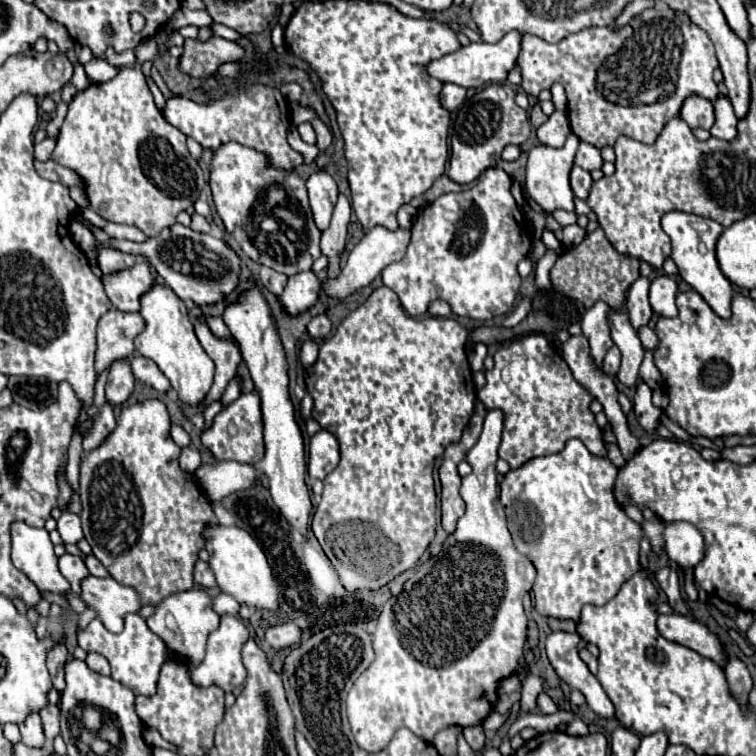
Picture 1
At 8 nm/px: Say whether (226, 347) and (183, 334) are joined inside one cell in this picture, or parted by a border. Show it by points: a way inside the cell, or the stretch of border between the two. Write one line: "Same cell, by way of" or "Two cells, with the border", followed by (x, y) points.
Two cells, with the border (191, 316), (190, 319), (194, 326), (196, 339), (199, 339), (200, 347), (203, 347), (203, 350), (211, 358), (212, 363), (215, 363), (213, 385)

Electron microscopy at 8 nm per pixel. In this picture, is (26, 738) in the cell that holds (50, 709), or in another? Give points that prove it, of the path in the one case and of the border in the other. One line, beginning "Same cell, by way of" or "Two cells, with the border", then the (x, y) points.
Two cells, with the border (39, 713), (42, 720), (44, 735), (46, 738), (44, 747)

